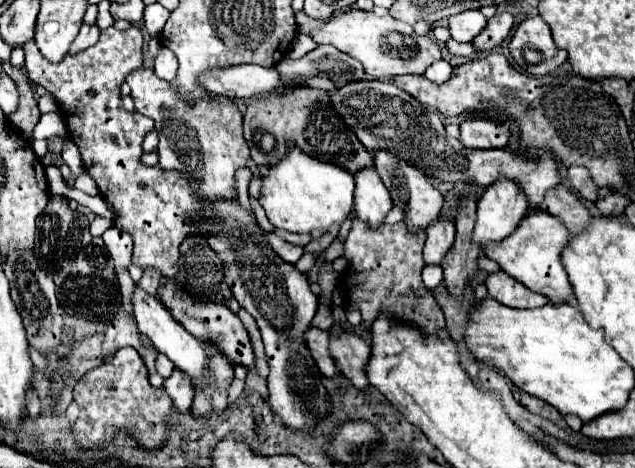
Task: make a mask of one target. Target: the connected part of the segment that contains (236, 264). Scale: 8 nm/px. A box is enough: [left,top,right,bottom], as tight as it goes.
[24,25,330,429]

